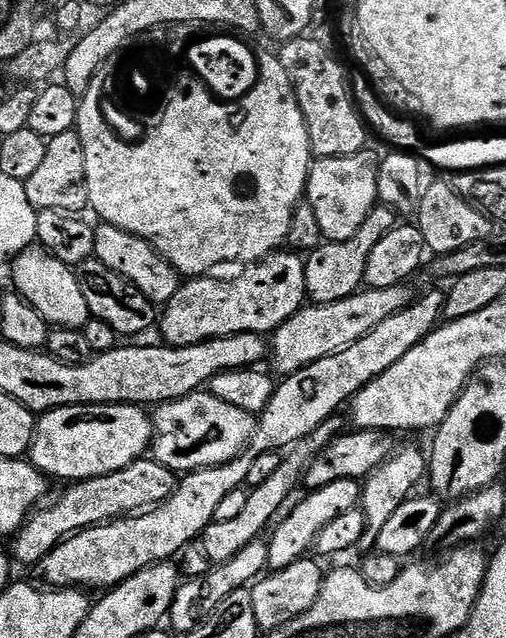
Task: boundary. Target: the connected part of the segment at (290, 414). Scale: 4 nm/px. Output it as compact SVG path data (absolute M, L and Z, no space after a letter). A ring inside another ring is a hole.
M442 291L427 292L420 300L419 297L412 299L408 308L393 314L393 318L385 318L377 330L365 334L365 338L353 342L353 346L344 352L334 352L292 376L280 379L269 406L258 413L249 450L240 452L227 464L186 473L176 483L175 493L153 508L124 516L122 520L112 520L109 524L98 524L95 528L87 528L84 532L67 537L52 552L45 554L38 564L37 572L43 575L42 583L51 588L110 590L125 578L149 566L178 557L188 544L196 543L214 521L217 505L224 500L225 494L246 485L246 474L255 456L290 449L313 434L317 426L332 419L342 404L344 407L366 384L385 374L389 366L405 358L413 346L420 344L439 327L443 320L444 299Z

